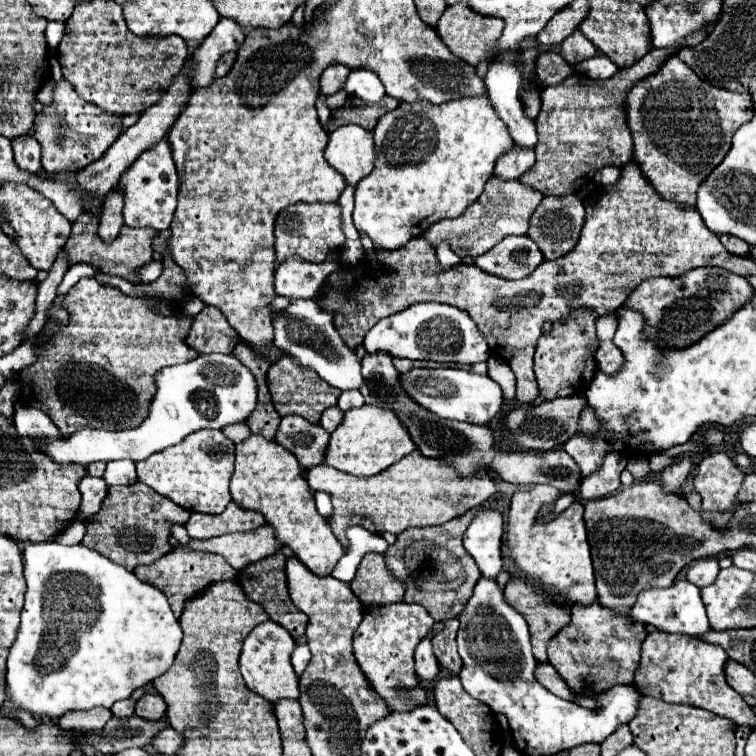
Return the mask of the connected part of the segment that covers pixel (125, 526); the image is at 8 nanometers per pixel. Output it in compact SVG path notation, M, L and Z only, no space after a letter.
M133 483L133 485L127 485L127 487L111 487L103 505L101 505L101 511L97 513L97 517L93 519L83 519L81 515L77 517L77 521L83 521L85 527L87 527L87 533L83 537L83 545L103 553L105 557L109 557L113 563L119 563L127 569L135 569L137 565L147 565L147 563L153 563L157 559L161 559L163 555L167 555L171 551L171 525L185 525L189 521L189 511L175 505L173 501L165 499L163 495L155 493L149 485L143 485L143 483Z

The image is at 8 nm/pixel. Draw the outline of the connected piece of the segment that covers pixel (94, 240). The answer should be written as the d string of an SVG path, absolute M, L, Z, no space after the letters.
M83 213L75 223L73 223L73 233L65 245L67 253L69 253L69 261L73 263L89 263L95 265L97 269L103 269L103 273L111 273L111 275L119 275L123 279L129 279L133 283L139 283L137 277L137 269L143 267L145 263L149 263L153 257L151 251L151 239L157 233L155 229L133 229L133 227L125 227L121 229L119 237L113 243L105 243L101 241L101 237L97 235L97 223L95 219L91 219L87 213Z

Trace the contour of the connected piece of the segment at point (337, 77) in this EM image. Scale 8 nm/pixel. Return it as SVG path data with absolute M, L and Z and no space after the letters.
M329 65L323 73L321 73L321 93L323 95L333 95L337 93L343 85L345 85L345 79L349 75L351 69L347 69L345 65Z

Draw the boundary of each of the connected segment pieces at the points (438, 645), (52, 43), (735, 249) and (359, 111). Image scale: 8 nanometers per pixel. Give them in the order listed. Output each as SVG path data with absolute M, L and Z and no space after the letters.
M447 619L445 621L445 629L439 631L431 641L433 641L433 651L435 657L439 661L439 665L449 671L451 675L459 675L461 671L461 657L457 653L457 643L455 643L455 635L459 629L459 621L457 619Z
M55 21L47 23L47 31L45 31L45 35L47 35L47 45L49 45L51 51L57 49L59 41L63 39L63 33L65 33L65 23L55 23Z
M723 235L721 243L737 257L747 257L749 255L749 245L745 241L741 241L739 237L731 237L731 235Z
M385 95L379 105L355 105L353 101L347 101L347 105L343 109L335 109L331 111L331 119L327 123L327 131L333 131L341 125L349 125L349 123L355 123L355 125L361 125L363 129L375 129L377 121L387 113L387 111L393 111L395 107L399 105L397 99Z

